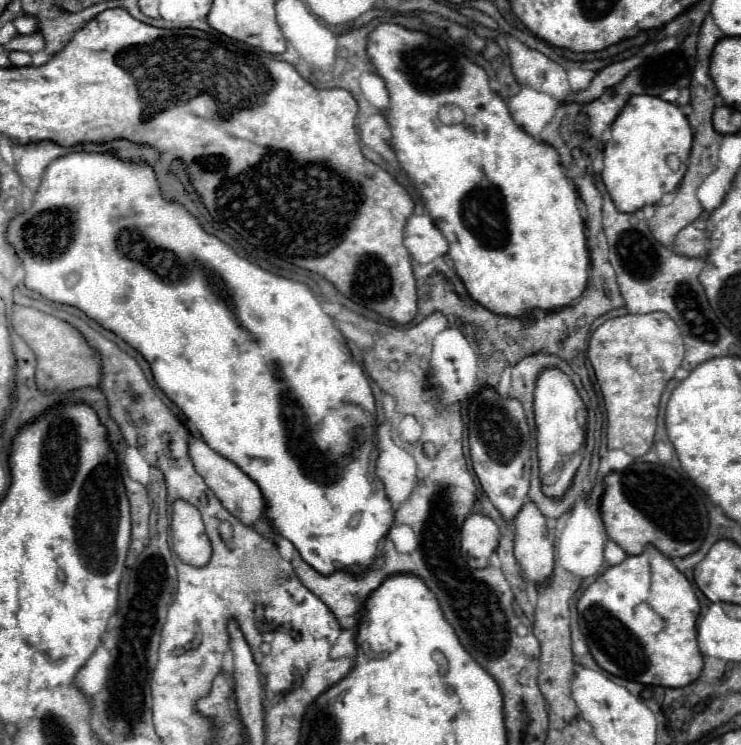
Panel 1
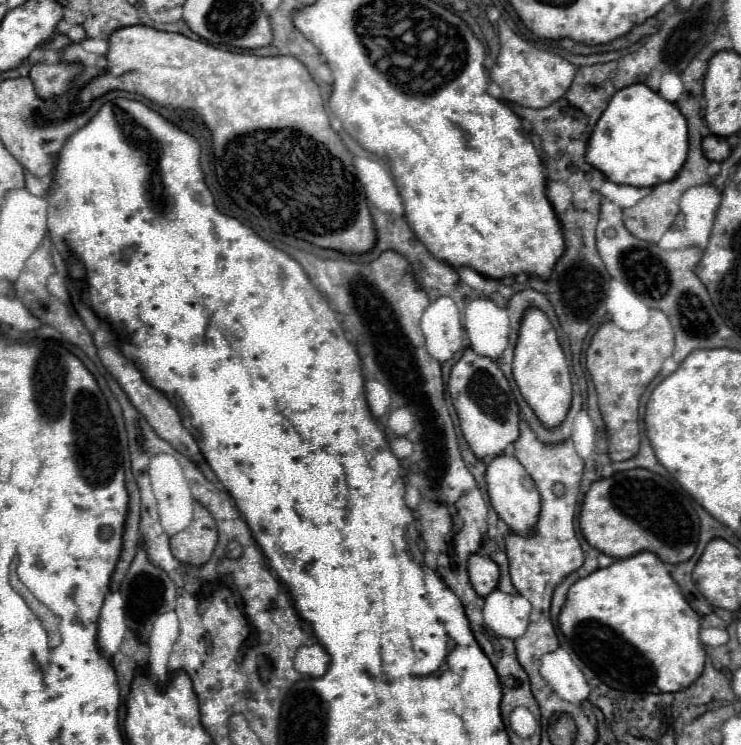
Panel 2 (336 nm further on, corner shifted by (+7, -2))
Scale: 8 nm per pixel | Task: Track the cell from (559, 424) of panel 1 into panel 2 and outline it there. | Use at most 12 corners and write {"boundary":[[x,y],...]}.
{"boundary":[[522,316],[512,374],[548,428],[566,418],[570,370],[548,316]]}

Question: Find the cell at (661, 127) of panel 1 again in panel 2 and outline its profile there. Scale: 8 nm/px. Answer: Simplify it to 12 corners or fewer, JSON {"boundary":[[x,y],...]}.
{"boundary":[[646,84],[612,96],[586,162],[642,188],[682,168],[688,128]]}

